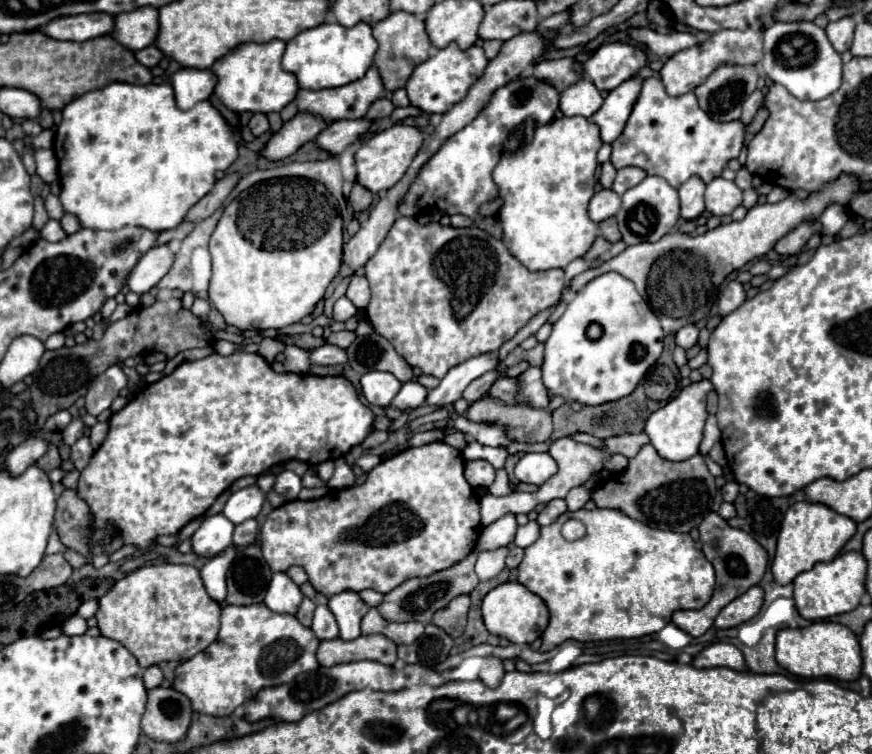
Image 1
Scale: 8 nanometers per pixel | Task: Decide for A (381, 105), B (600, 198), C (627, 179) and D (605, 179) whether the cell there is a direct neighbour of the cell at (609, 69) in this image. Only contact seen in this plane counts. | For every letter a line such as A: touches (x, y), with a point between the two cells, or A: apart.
A: apart
B: apart
C: apart
D: apart

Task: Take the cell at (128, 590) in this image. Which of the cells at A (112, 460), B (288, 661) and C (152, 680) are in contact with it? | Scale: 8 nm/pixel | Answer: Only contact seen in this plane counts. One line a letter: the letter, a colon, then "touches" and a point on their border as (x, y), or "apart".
A: apart
B: touches (211, 642)
C: touches (152, 665)

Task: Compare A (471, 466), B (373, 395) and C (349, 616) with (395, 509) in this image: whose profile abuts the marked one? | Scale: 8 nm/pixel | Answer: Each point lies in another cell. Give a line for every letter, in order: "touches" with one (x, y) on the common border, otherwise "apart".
A: touches (465, 476)
B: apart
C: touches (344, 591)

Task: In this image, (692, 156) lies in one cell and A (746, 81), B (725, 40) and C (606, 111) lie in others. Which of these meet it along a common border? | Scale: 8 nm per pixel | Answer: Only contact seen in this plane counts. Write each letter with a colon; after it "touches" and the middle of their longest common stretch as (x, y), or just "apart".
A: touches (709, 115)
B: touches (668, 93)
C: touches (629, 114)

